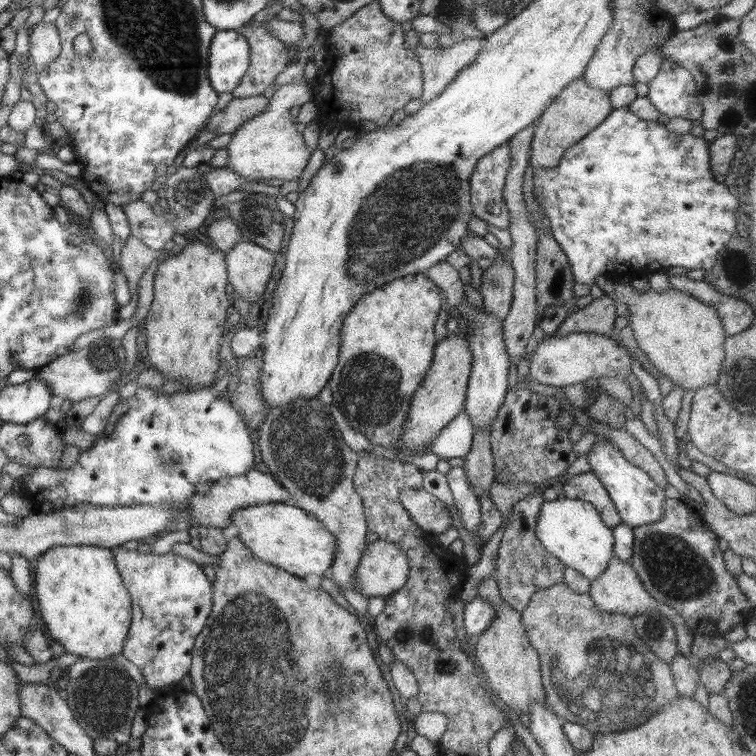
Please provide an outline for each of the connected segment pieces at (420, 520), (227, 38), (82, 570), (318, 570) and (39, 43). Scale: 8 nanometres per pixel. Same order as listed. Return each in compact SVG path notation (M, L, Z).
M408 488L400 492L400 502L410 518L435 538L452 526L452 515L446 503L423 488Z
M219 30L212 38L208 79L214 91L232 92L250 66L250 47L240 30Z
M88 544L52 546L44 554L40 554L37 560L34 588L38 599L38 612L45 630L52 639L64 646L67 654L79 656L82 659L110 659L120 655L131 626L132 603L128 588L116 566L112 550L100 546L88 546Z
M268 502L268 504L256 504L256 506L246 506L238 508L236 512L232 510L232 520L238 528L238 537L240 541L256 555L258 559L276 565L286 572L297 577L305 577L308 574L318 574L323 577L324 572L332 566L334 554L336 554L336 537L328 531L316 517L306 513L304 509L295 505L288 505L284 502Z
M39 21L31 27L29 55L37 70L46 68L62 52L62 40L54 23Z

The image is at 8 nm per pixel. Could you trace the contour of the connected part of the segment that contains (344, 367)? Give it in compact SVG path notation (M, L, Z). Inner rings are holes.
M426 273L407 275L388 282L380 290L374 290L372 294L360 298L342 322L339 361L327 385L332 390L334 404L345 413L350 427L366 436L368 442L374 446L398 447L403 427L407 422L412 394L418 390L418 386L424 380L424 374L432 366L437 345L434 326L437 324L438 314L442 312L440 291L441 289L427 278Z

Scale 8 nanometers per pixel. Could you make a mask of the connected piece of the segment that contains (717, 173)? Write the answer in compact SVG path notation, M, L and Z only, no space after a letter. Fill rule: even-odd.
M720 135L709 144L709 168L718 183L724 183L736 152L736 135Z

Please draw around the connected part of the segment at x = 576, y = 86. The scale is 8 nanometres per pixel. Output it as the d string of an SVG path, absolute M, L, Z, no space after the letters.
M583 76L570 82L544 111L538 125L534 127L530 158L534 170L535 168L553 168L559 164L567 148L575 146L581 138L600 126L600 123L604 122L614 109L609 93L588 85Z

